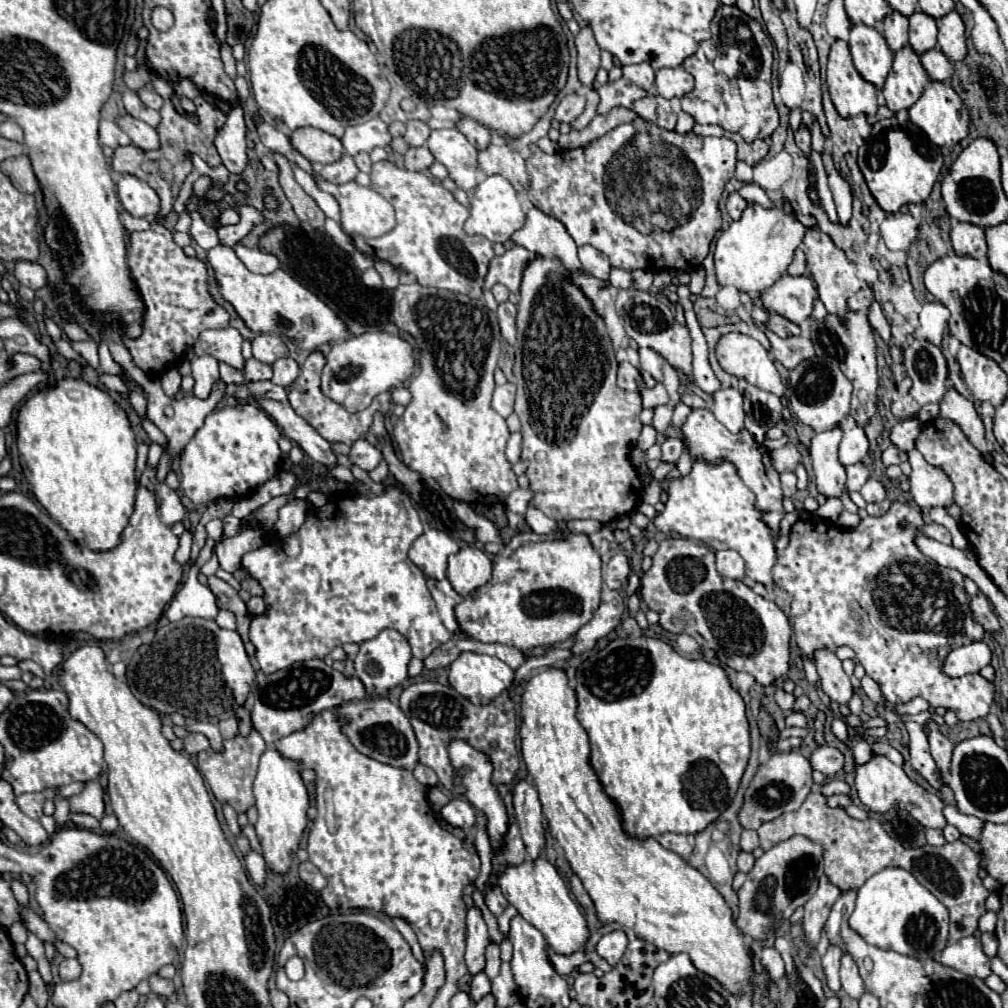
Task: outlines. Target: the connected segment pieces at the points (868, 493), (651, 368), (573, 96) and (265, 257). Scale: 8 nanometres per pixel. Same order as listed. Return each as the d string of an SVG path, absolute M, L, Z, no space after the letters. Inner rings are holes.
M867 479L867 483L861 487L861 495L865 501L881 503L885 499L885 489L877 479Z
M639 349L639 357L641 357L641 367L645 371L649 371L657 381L663 381L663 363L665 363L665 359L653 349Z
M569 93L569 95L565 95L561 99L557 111L555 111L555 119L559 123L573 123L583 113L585 103L587 103L587 99L581 93Z
M241 245L241 247L235 247L235 253L245 263L245 267L249 271L253 271L253 273L269 275L269 273L273 273L273 271L279 269L279 259L275 255L271 255L271 253L261 251L259 247L249 249L249 247Z

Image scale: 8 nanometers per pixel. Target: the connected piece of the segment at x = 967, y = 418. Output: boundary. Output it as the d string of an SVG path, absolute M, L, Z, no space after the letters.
M948 388L943 401L939 403L939 407L941 407L939 417L953 419L963 429L967 439L983 455L991 455L991 451L987 449L987 441L985 441L985 425L983 425L981 417L977 415L975 405L971 401L967 401L963 395L959 395L954 388Z

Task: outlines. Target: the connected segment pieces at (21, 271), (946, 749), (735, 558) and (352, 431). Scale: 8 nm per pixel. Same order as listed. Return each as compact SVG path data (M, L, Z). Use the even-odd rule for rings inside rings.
M17 261L15 263L15 277L19 279L21 285L31 287L31 289L41 289L47 285L47 273L39 263L31 261Z
M929 721L927 727L931 729L929 733L929 747L931 755L943 775L943 779L949 779L949 765L951 765L951 755L953 755L953 743L939 731L935 721Z
M731 549L717 551L715 557L717 557L717 571L719 571L723 577L743 579L743 575L745 575L745 565L743 565L743 557L741 557L737 551L731 551Z
M313 351L313 353L307 357L307 361L303 363L299 377L297 377L297 379L293 381L293 385L289 387L289 393L287 393L289 403L291 403L291 407L295 409L295 413L301 415L305 421L309 421L309 425L311 425L323 439L327 439L329 443L341 441L341 443L345 443L345 445L353 445L357 439L365 437L365 433L369 431L369 427L371 427L371 423L373 423L373 413L375 413L375 411L383 411L383 413L389 411L389 407L391 407L391 397L389 397L389 393L381 393L381 395L377 395L377 397L373 399L373 403L369 405L369 409L351 415L343 405L339 405L339 403L335 403L333 399L329 399L327 395L323 395L323 391L321 391L321 371L323 371L323 367L325 367L325 355L323 355L321 351Z

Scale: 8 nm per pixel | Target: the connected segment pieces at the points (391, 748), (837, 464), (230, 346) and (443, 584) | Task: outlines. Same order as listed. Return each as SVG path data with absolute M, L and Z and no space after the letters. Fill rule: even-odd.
M375 697L375 699L361 699L361 701L349 701L339 705L337 715L345 721L341 727L341 733L351 741L351 745L381 763L393 765L393 767L403 767L403 769L413 769L417 765L417 739L413 733L413 727L405 713L395 705L393 701L385 697Z
M837 425L831 431L817 433L809 445L817 489L825 497L831 497L831 495L839 497L845 489L845 467L837 457L837 447L841 443L841 437L843 437L843 431Z
M211 329L201 333L197 343L193 345L195 355L213 355L219 361L225 361L227 365L235 367L237 371L243 371L245 359L241 355L243 337L237 329Z
M427 579L427 587L437 603L437 611L439 611L439 617L443 619L445 627L455 635L459 637L465 637L459 627L457 627L457 621L455 621L455 615L453 615L453 607L457 603L463 601L463 597L459 593L455 593L455 589L451 587L451 583L447 579Z

